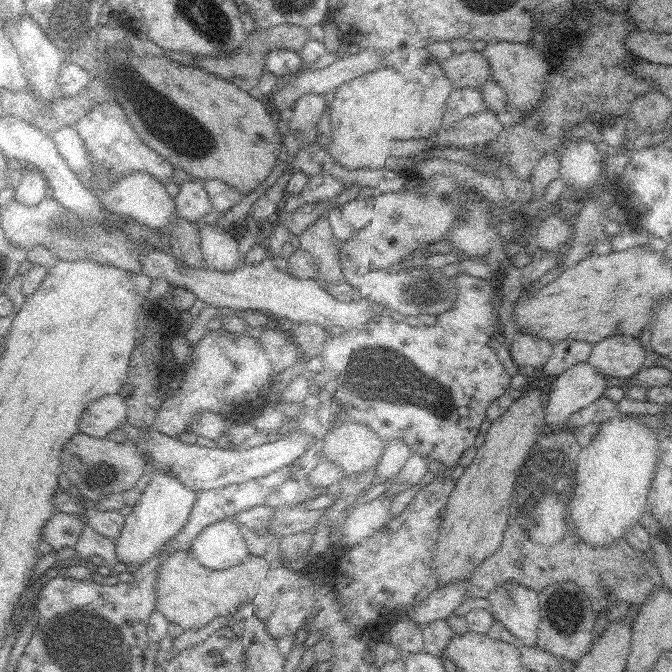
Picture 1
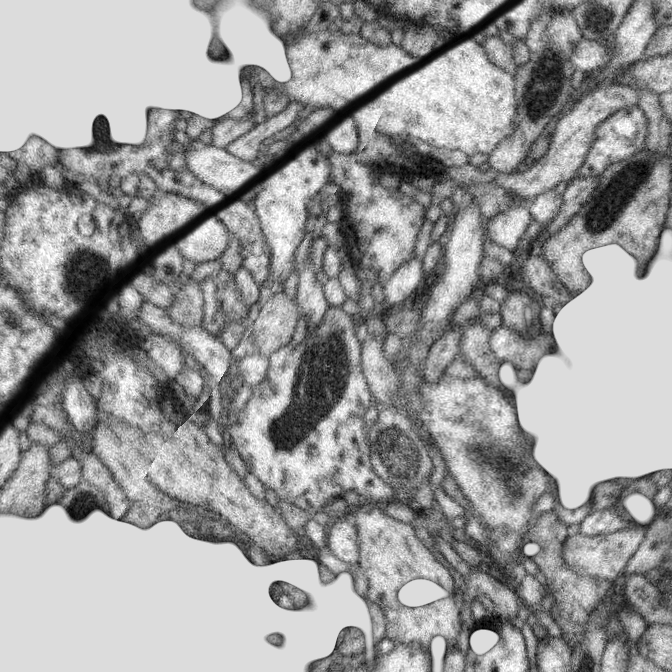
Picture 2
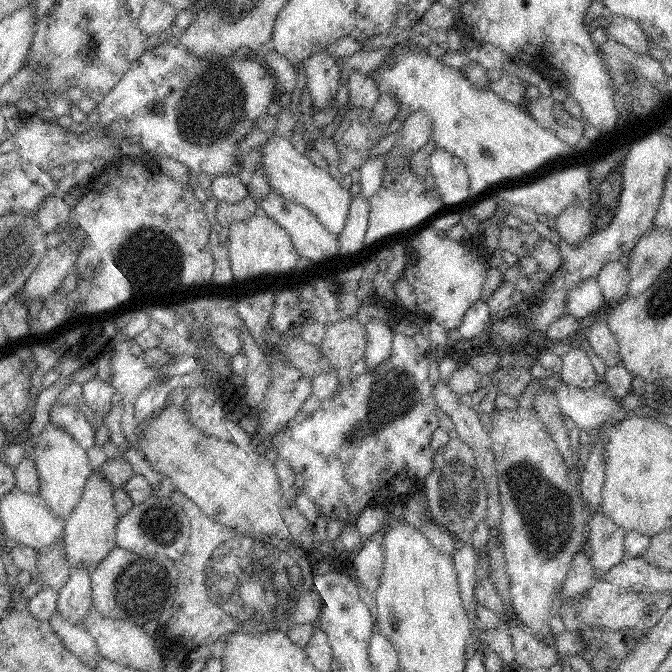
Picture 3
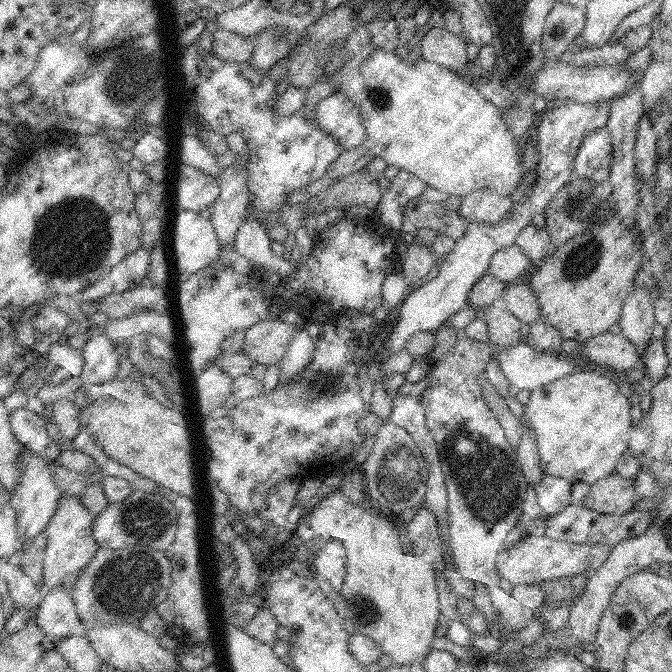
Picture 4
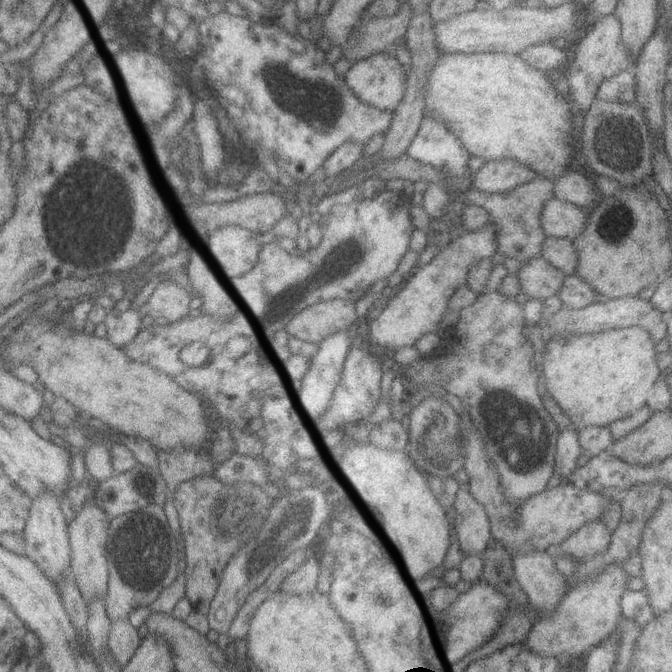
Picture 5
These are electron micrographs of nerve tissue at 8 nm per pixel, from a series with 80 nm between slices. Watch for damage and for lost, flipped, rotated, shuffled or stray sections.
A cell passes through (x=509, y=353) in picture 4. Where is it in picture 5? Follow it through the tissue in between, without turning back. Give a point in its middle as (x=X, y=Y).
(x=616, y=314)

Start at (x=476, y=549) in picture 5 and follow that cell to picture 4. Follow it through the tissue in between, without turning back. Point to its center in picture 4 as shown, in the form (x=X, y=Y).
(x=423, y=530)

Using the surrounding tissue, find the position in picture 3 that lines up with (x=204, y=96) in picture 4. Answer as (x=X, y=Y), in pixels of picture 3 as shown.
(x=341, y=135)

